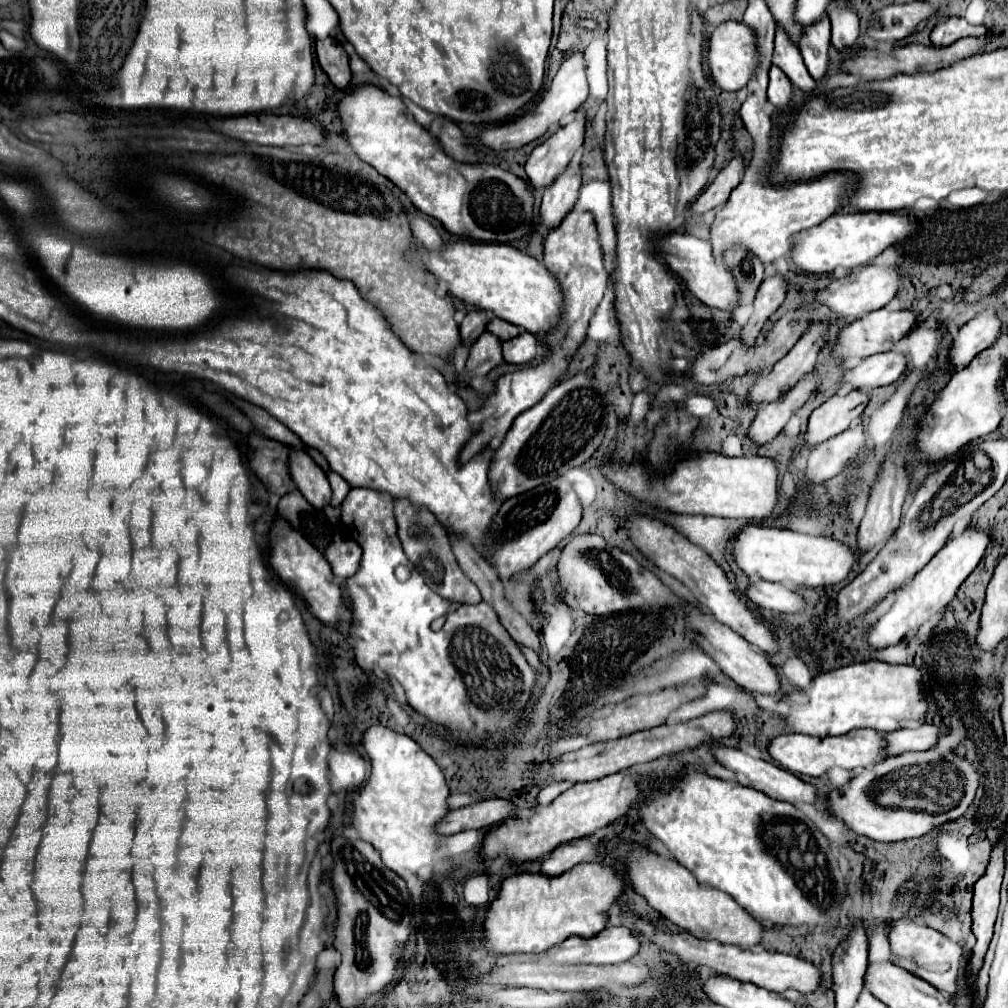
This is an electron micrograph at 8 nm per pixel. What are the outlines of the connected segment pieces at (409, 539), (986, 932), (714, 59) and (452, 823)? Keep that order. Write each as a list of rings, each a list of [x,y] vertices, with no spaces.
[[[395,501],[395,517],[397,517],[397,525],[399,525],[399,539],[403,543],[403,549],[409,557],[409,561],[415,565],[415,569],[423,575],[425,583],[435,593],[439,593],[447,601],[459,603],[459,605],[477,605],[483,601],[477,585],[459,567],[455,555],[451,551],[451,541],[449,541],[445,529],[437,523],[437,519],[427,509],[413,509],[413,505],[409,501]]]
[[[999,843],[993,853],[989,867],[985,875],[975,883],[975,895],[973,895],[973,933],[977,937],[977,943],[973,947],[973,957],[967,969],[967,981],[973,983],[977,977],[977,971],[983,965],[985,951],[989,947],[989,941],[993,937],[993,925],[997,919],[999,909],[999,889],[1003,881],[1003,845]]]
[[[727,21],[719,25],[711,39],[709,39],[709,67],[715,83],[725,91],[739,91],[747,87],[747,83],[753,79],[755,71],[759,69],[759,49],[757,49],[757,35],[749,29],[745,23]]]
[[[487,799],[469,807],[455,809],[447,813],[445,821],[437,825],[437,831],[443,835],[453,835],[467,829],[485,829],[487,825],[503,823],[507,817],[513,815],[515,805],[505,799]]]

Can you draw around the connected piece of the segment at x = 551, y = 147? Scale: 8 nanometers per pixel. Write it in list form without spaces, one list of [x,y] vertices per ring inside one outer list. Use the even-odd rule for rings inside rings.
[[[579,109],[575,111],[573,121],[563,125],[557,133],[553,133],[533,149],[525,165],[533,189],[543,191],[547,185],[555,181],[559,173],[565,171],[575,151],[583,145],[585,123],[587,123],[585,109]]]

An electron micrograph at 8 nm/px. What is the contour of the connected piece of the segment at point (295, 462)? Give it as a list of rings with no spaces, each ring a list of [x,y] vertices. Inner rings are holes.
[[[291,449],[289,469],[291,469],[291,477],[297,485],[297,489],[303,493],[303,497],[315,509],[325,509],[331,501],[331,485],[327,481],[327,475],[321,471],[321,467],[305,451]]]

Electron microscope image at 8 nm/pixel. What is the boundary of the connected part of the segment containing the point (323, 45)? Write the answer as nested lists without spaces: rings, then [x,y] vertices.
[[[327,37],[323,41],[317,41],[315,45],[317,61],[321,69],[327,73],[327,77],[333,81],[335,87],[347,91],[351,87],[351,69],[349,69],[349,57],[339,41]]]

